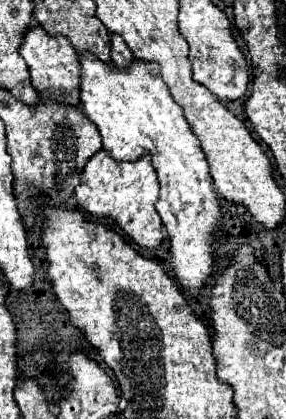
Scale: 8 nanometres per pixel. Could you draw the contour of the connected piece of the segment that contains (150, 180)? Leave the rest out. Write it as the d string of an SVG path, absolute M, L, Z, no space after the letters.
M103 149L95 153L91 161L87 161L81 175L81 185L75 189L75 199L85 211L95 215L97 219L103 217L113 219L133 243L141 245L147 251L157 251L163 241L163 225L159 213L155 211L157 197L159 197L159 183L149 155L133 163L131 161L117 163Z

